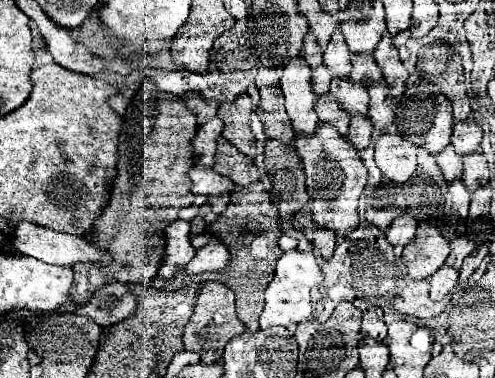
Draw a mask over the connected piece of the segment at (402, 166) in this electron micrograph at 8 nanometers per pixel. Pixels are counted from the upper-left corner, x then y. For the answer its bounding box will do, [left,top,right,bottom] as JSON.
[375,133,417,183]

